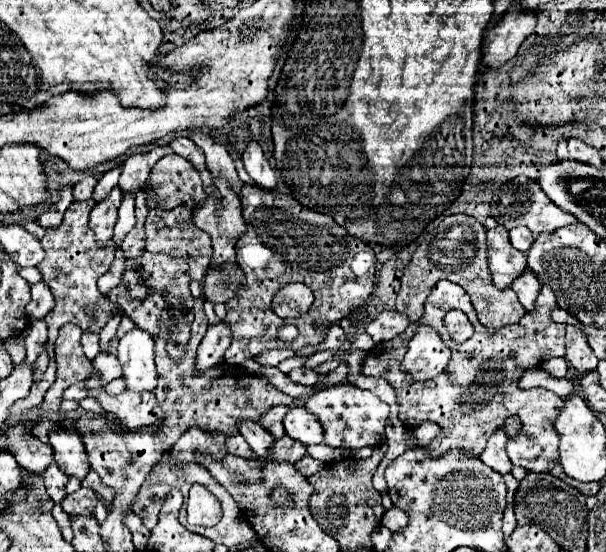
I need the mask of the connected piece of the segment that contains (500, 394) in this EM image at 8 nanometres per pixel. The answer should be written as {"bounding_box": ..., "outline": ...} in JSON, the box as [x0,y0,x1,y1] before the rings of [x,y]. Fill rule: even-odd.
{"bounding_box":[362,281,566,473],"outline":[[[440,281],[428,295],[424,307],[426,307],[424,315],[416,323],[412,323],[406,333],[376,345],[368,353],[368,359],[362,367],[364,375],[394,379],[394,375],[402,373],[400,363],[404,359],[404,353],[408,351],[408,341],[412,339],[416,327],[422,323],[432,325],[442,335],[442,341],[450,347],[452,359],[446,371],[442,371],[436,379],[420,383],[414,381],[412,385],[400,383],[398,387],[394,387],[400,405],[398,417],[404,423],[404,427],[412,429],[430,421],[442,429],[440,435],[430,445],[424,447],[430,457],[440,457],[446,455],[448,451],[466,451],[462,453],[464,457],[480,457],[492,431],[504,429],[508,417],[518,417],[522,429],[518,437],[508,439],[508,457],[512,459],[514,465],[524,467],[526,471],[548,473],[550,465],[558,463],[560,455],[554,421],[556,415],[560,415],[560,407],[564,407],[564,399],[546,389],[522,391],[518,389],[518,379],[522,377],[524,371],[540,367],[546,359],[564,357],[566,353],[564,347],[566,325],[558,325],[550,317],[550,311],[556,307],[556,297],[552,295],[552,289],[544,285],[536,299],[536,311],[526,313],[516,325],[498,329],[496,333],[484,333],[484,327],[476,319],[476,311],[468,301],[468,293],[452,281]],[[450,309],[464,311],[476,329],[476,333],[472,333],[472,337],[462,345],[452,345],[450,335],[444,335],[446,333],[444,315]]]}

